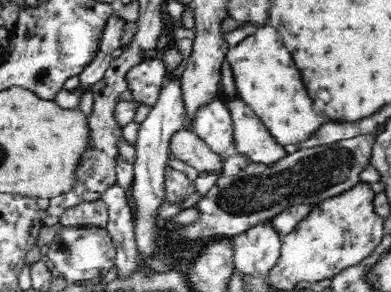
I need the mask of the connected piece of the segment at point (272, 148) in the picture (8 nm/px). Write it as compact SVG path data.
M227 99L234 124L234 145L250 162L273 166L289 157L287 148L267 129L259 116L242 100Z

